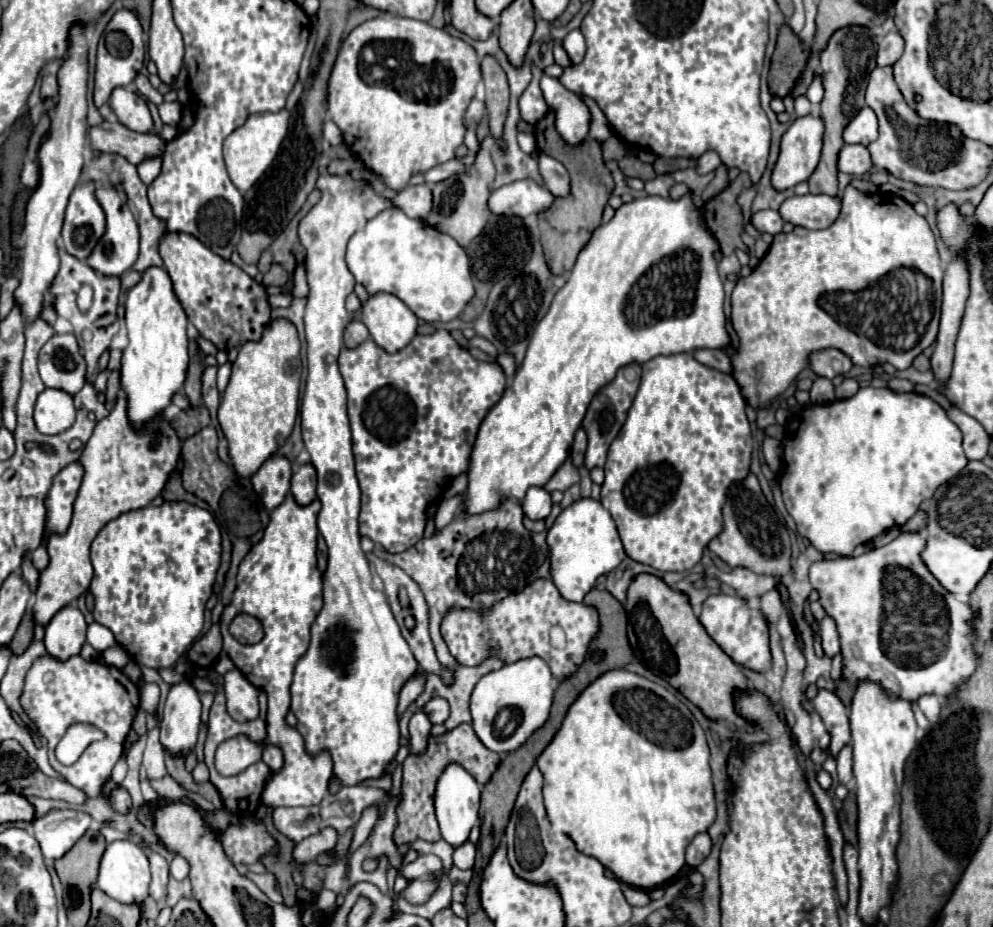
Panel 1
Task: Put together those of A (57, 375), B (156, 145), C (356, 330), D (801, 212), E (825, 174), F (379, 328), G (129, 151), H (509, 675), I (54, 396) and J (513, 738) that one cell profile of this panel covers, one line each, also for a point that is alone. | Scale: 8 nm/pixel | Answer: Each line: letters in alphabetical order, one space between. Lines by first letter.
A
B G
C
D
E
F
H J
I

